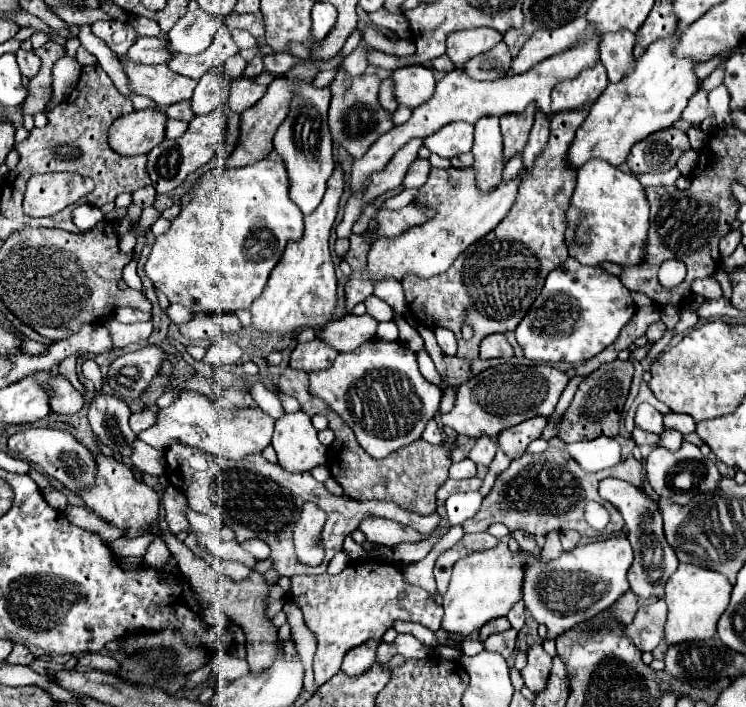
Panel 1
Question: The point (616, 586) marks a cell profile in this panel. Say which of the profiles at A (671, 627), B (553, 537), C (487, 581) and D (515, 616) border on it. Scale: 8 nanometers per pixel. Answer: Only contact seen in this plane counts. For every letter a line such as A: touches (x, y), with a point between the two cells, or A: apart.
A: apart
B: touches (550, 560)
C: touches (523, 580)
D: touches (525, 605)

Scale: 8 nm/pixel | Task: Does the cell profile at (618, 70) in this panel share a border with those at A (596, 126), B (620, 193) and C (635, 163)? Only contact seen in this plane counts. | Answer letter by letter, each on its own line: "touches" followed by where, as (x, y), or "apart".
A: touches (625, 76)
B: apart
C: apart

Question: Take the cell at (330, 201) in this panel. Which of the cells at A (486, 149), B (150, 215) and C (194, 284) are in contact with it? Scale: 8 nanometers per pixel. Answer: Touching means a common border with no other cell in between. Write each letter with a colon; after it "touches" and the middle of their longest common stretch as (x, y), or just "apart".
A: apart
B: apart
C: touches (278, 261)

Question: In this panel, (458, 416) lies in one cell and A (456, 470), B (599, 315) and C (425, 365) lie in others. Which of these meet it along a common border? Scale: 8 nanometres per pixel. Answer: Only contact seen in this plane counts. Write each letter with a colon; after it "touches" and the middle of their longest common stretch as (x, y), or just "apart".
A: apart
B: touches (541, 363)
C: apart

